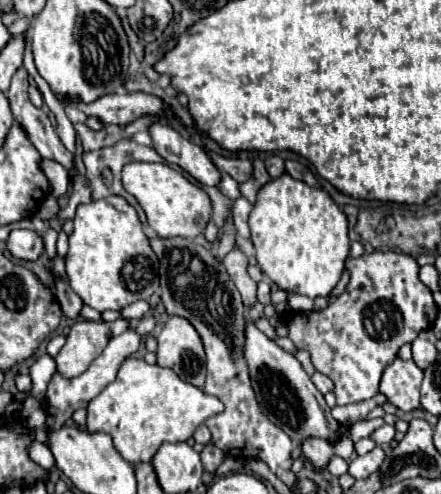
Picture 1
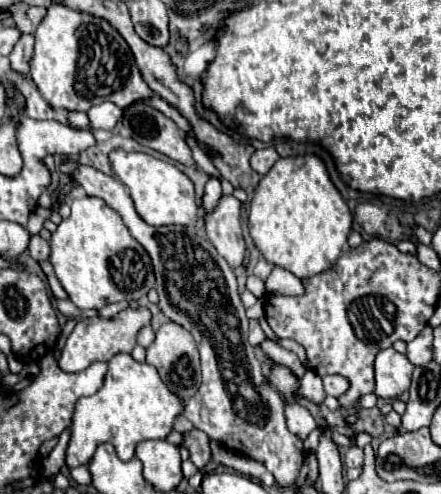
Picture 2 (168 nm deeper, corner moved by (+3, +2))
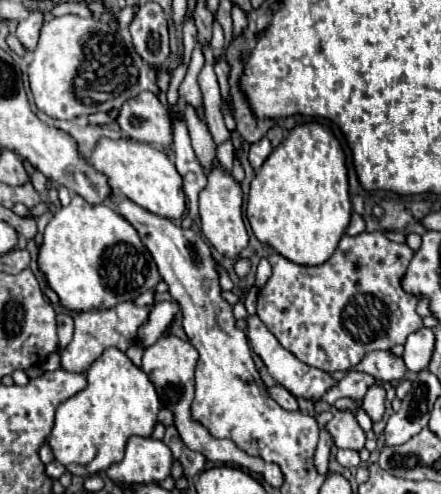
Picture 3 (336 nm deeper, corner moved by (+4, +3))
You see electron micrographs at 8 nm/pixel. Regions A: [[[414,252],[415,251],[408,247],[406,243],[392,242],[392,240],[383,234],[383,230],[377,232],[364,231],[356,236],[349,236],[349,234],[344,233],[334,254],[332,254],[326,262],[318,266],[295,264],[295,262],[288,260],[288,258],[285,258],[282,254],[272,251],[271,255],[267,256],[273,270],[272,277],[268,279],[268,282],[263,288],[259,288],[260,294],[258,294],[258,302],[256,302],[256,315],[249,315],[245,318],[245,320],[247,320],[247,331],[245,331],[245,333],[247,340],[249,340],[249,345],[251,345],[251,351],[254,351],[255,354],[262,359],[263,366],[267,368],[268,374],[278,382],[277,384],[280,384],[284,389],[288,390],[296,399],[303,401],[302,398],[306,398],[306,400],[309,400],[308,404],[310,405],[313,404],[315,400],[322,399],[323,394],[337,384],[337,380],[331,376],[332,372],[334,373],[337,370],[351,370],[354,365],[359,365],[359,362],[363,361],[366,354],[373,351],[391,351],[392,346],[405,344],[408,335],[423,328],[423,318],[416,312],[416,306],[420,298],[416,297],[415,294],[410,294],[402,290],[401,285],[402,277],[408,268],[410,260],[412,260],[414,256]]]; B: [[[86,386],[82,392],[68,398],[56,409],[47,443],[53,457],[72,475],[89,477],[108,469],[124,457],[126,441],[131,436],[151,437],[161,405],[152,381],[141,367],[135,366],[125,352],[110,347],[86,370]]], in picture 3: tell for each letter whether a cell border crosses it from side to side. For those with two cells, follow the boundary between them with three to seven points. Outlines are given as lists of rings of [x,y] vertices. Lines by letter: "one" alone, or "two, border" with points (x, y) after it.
A: two, border (256, 314), (274, 337), (299, 359), (330, 373)
B: one

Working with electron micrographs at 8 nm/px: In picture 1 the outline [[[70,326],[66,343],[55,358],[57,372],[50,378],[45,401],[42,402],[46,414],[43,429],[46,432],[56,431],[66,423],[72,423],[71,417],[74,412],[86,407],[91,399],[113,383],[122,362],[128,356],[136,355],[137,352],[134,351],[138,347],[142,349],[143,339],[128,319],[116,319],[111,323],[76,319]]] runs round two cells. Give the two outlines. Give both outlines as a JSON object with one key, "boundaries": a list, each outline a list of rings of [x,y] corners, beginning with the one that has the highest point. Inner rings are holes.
{"boundaries":[[[[76,319],[70,323],[70,333],[62,346],[55,363],[57,372],[63,377],[78,377],[108,345],[112,337],[117,337],[133,327],[128,319],[116,319],[111,323]]],[[[131,327],[117,337],[112,337],[104,351],[78,377],[67,378],[55,372],[48,382],[45,401],[42,402],[46,414],[46,423],[44,423],[43,429],[46,432],[52,432],[60,429],[66,423],[72,423],[71,417],[74,412],[86,407],[91,399],[97,397],[107,385],[113,383],[116,379],[117,369],[120,368],[120,365],[128,356],[136,355],[137,352],[134,351],[138,347],[142,349],[142,341],[143,339],[136,333],[134,327]]]]}

